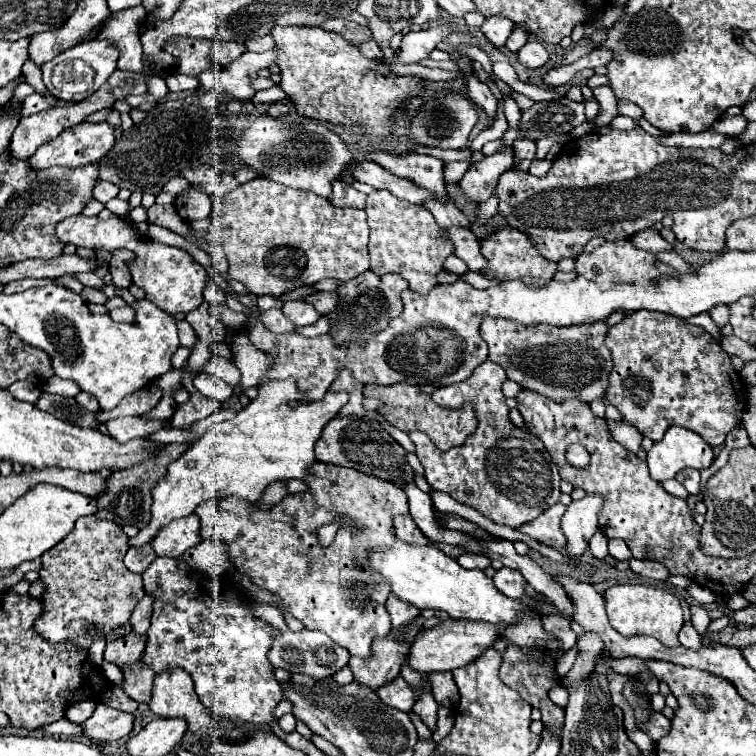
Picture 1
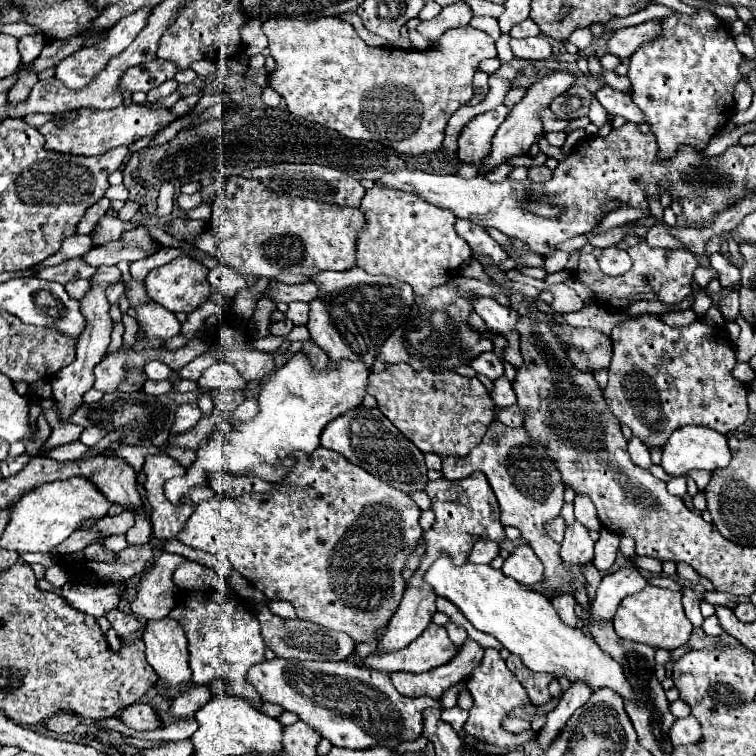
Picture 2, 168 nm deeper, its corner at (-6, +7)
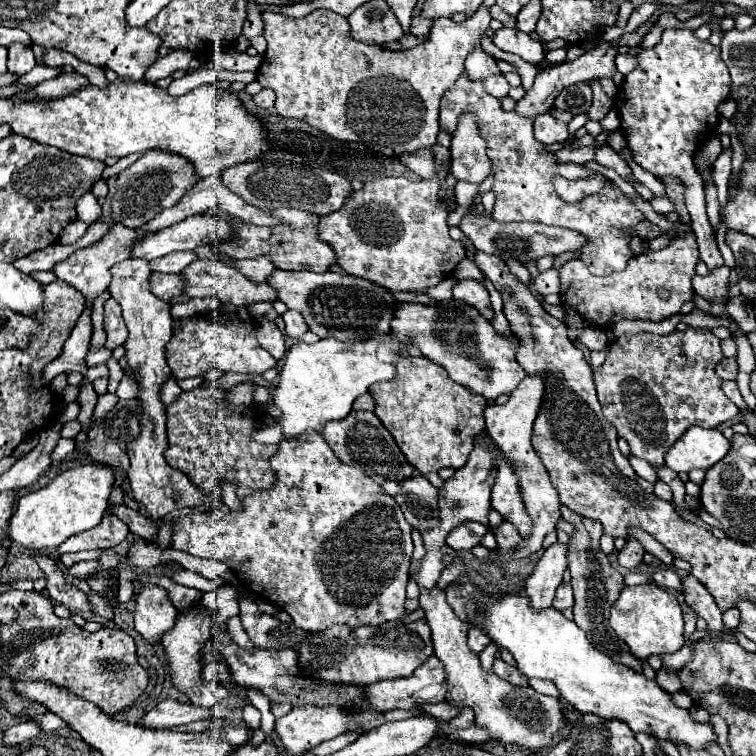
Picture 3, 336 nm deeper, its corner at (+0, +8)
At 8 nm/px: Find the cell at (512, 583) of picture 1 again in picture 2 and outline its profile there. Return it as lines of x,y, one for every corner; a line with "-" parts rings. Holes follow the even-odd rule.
525,544
519,546
519,548
515,548
515,552
505,560
505,564
503,564
501,570
503,570
505,576
517,580
523,586
533,586
543,576
543,564
541,564
541,560

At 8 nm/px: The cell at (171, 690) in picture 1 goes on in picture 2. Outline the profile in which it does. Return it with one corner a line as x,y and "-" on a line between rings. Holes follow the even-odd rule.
169,618
151,620
147,622
147,630
143,632
145,642
145,654
151,668
157,672
157,676
167,686
189,686
191,684
191,668
189,668
189,650
187,650
187,638
183,634
183,628

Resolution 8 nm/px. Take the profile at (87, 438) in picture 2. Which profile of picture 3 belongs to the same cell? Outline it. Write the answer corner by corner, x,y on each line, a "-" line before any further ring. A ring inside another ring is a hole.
59,439
59,443
57,443
57,447
51,451
51,459
57,463
57,461
63,461
69,453
71,453
71,449
75,447
75,441
71,441
71,439

